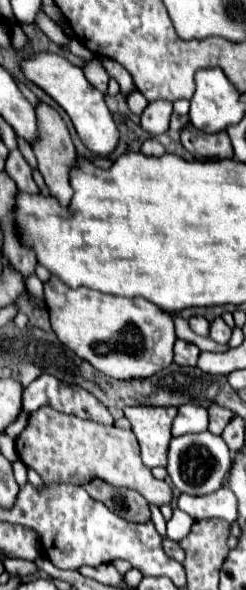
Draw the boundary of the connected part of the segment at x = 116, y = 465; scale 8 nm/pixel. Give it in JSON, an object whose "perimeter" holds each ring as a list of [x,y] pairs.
{"perimeter":[[[42,406],[30,414],[28,426],[16,440],[20,460],[36,470],[44,484],[86,484],[92,478],[102,478],[116,488],[132,488],[148,502],[162,506],[170,504],[172,490],[166,482],[156,480],[148,466],[142,464],[138,440],[134,432],[116,426],[102,426],[78,416],[62,414],[50,406]]]}

